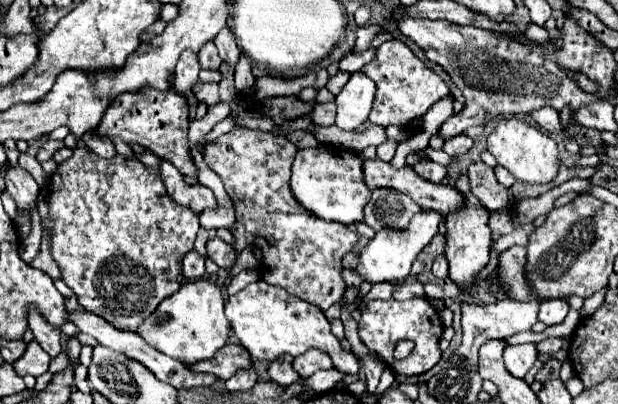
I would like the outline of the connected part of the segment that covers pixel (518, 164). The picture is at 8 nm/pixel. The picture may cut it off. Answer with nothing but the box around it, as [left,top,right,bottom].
[488,119,558,183]

